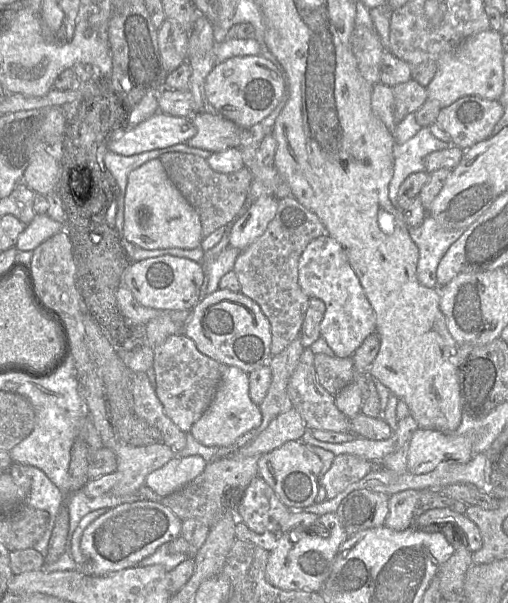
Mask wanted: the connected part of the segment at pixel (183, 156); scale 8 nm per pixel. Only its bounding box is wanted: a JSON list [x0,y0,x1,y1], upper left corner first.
[158,152,254,240]

